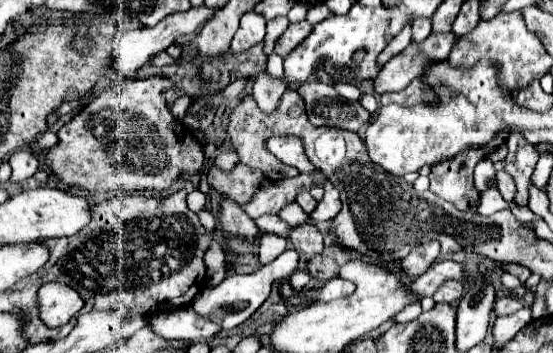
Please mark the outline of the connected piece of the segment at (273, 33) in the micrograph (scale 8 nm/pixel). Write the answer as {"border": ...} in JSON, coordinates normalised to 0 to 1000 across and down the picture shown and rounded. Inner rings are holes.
{"border":[[[499,48],[499,54],[485,59],[485,93],[481,93],[481,105],[477,105],[477,116],[481,116],[481,156],[492,150],[499,110],[510,99],[510,88],[514,88],[521,71],[524,71],[521,48]]]}

